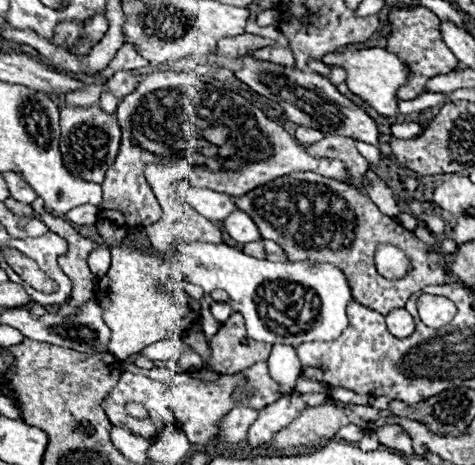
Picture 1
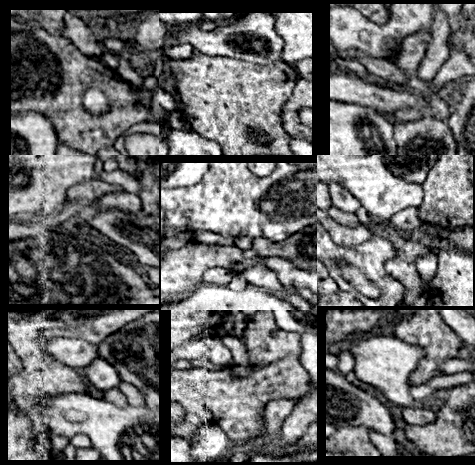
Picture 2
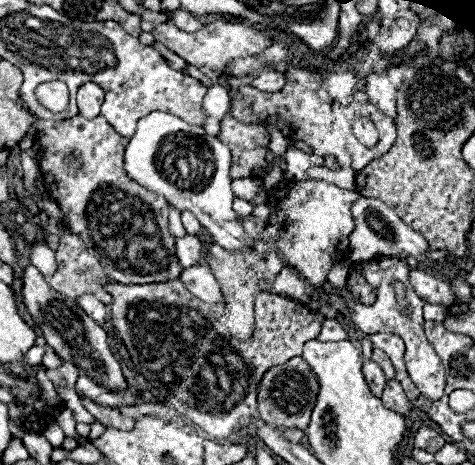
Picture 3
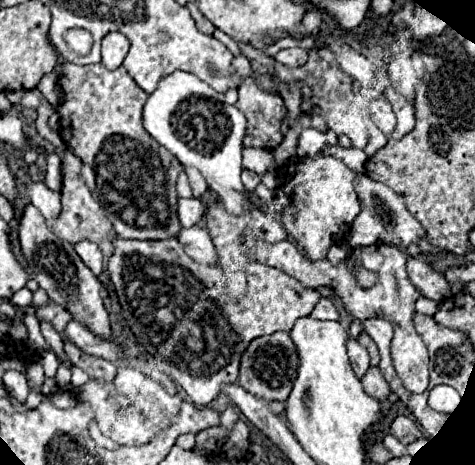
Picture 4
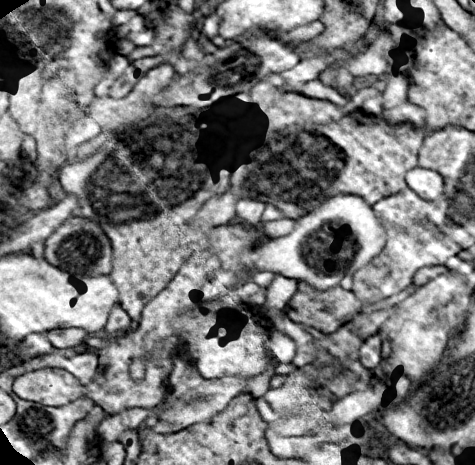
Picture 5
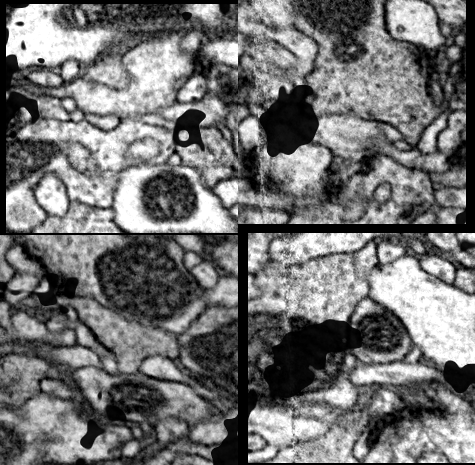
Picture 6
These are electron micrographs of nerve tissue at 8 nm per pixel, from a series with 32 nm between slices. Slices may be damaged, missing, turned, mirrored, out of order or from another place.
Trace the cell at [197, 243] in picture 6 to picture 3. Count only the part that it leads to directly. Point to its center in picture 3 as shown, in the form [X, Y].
[190, 222]

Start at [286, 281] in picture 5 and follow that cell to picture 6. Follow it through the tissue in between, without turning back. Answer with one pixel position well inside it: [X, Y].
[230, 191]

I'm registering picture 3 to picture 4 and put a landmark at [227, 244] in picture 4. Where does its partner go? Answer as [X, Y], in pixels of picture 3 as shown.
[228, 278]

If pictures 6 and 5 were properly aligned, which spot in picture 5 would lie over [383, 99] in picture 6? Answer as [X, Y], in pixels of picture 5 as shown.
[190, 450]

